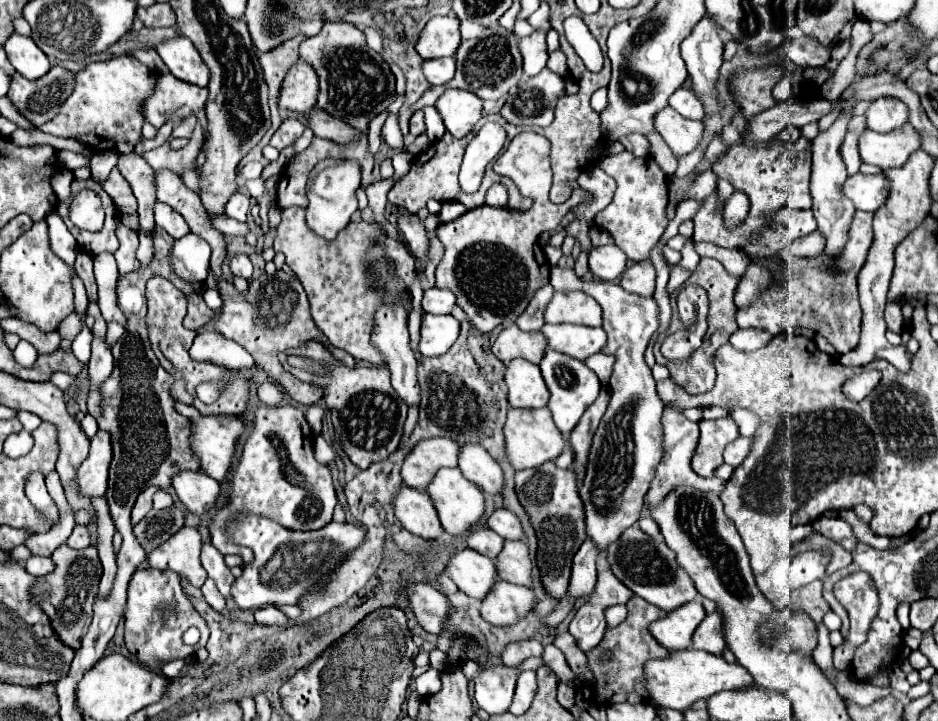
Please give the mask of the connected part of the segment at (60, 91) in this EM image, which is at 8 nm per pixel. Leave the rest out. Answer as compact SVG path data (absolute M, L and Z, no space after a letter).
M52 66L52 70L48 74L44 74L42 78L38 78L38 80L26 80L24 76L20 76L16 72L12 76L8 98L12 100L16 110L22 112L22 116L26 120L30 120L32 124L44 124L44 122L48 122L56 116L56 112L60 110L60 106L64 104L68 94L72 92L72 78L74 78L74 74L64 70L62 66Z

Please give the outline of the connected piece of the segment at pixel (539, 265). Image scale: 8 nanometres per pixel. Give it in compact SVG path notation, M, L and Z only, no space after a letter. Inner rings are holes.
M578 188L564 204L534 202L526 212L478 206L442 224L442 230L438 226L436 232L446 244L446 254L436 268L436 286L456 296L458 306L480 332L492 332L498 324L516 322L536 290L542 288L550 276L550 264L538 244L540 234L555 231L568 210L586 200L586 196L586 190Z

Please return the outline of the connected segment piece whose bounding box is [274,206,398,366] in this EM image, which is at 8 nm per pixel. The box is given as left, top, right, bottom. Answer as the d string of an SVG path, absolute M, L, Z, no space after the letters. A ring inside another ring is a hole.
M296 206L282 212L282 222L276 228L274 250L286 254L286 264L300 278L308 294L312 318L330 344L346 350L356 360L368 360L374 366L384 364L382 356L370 342L372 316L376 306L396 296L398 280L382 248L372 240L374 228L366 222L350 222L336 240L326 242L310 232L304 214L306 208Z

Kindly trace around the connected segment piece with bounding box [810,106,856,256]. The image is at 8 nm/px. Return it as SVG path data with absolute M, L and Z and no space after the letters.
M848 106L844 110L844 114L838 116L838 120L826 132L820 132L816 136L816 140L812 142L812 180L810 180L810 194L812 194L812 200L814 200L812 212L818 220L818 230L826 236L824 252L828 256L838 254L840 248L846 244L848 226L850 226L854 210L856 210L854 204L842 192L842 184L848 178L848 174L846 174L846 168L844 168L844 164L838 156L838 148L842 144L842 138L846 134L846 126L848 126L848 120L850 120L850 114L848 114L850 108L852 106Z

